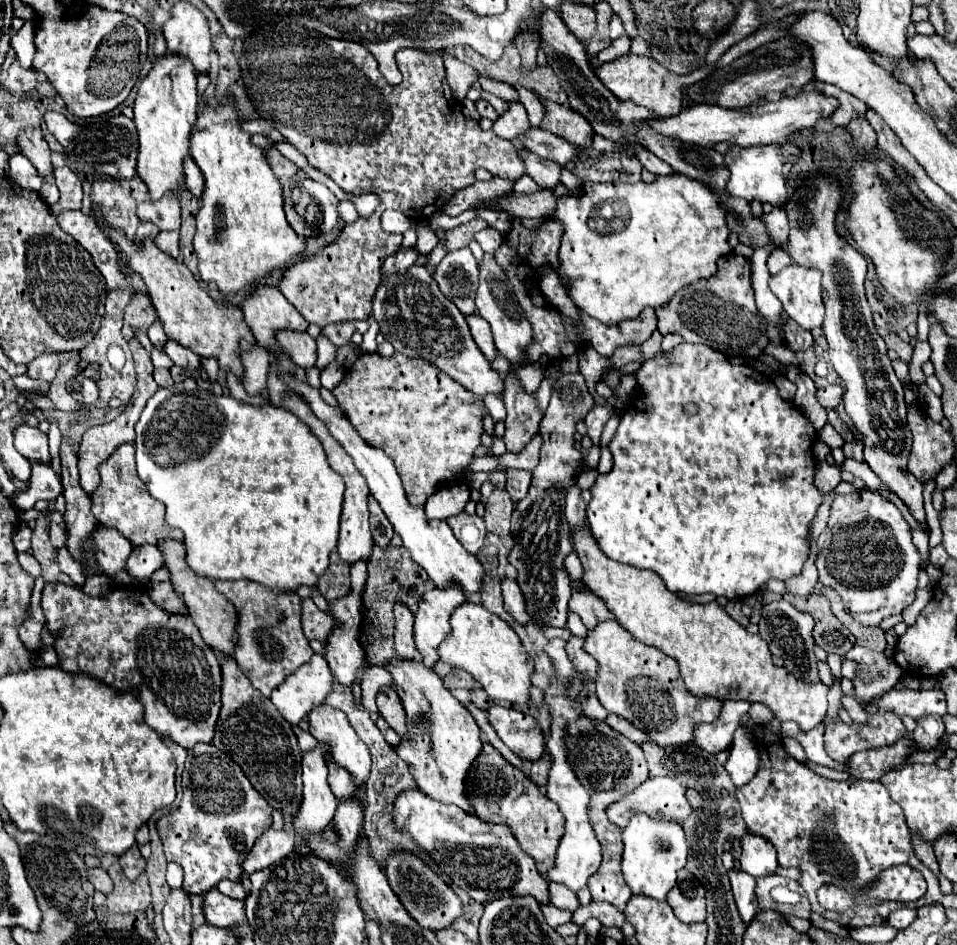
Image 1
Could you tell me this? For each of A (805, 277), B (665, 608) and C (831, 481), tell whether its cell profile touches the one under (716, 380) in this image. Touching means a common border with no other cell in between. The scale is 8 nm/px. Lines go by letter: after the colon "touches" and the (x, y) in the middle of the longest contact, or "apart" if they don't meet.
A: apart
B: touches (626, 563)
C: touches (813, 480)

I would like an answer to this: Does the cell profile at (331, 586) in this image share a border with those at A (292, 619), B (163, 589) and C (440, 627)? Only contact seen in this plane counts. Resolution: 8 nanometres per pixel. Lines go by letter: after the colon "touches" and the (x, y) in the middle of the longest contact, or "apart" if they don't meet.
A: apart
B: apart
C: apart

